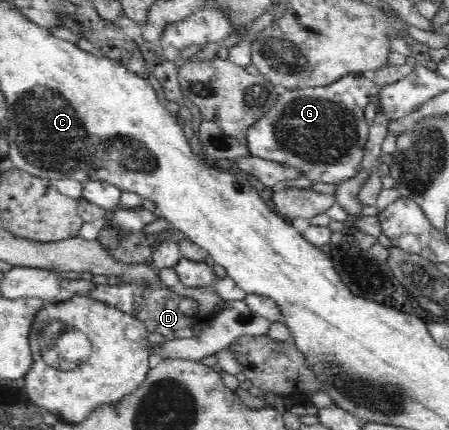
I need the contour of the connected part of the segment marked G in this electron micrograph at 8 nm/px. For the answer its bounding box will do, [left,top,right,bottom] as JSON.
[247,73,380,184]

